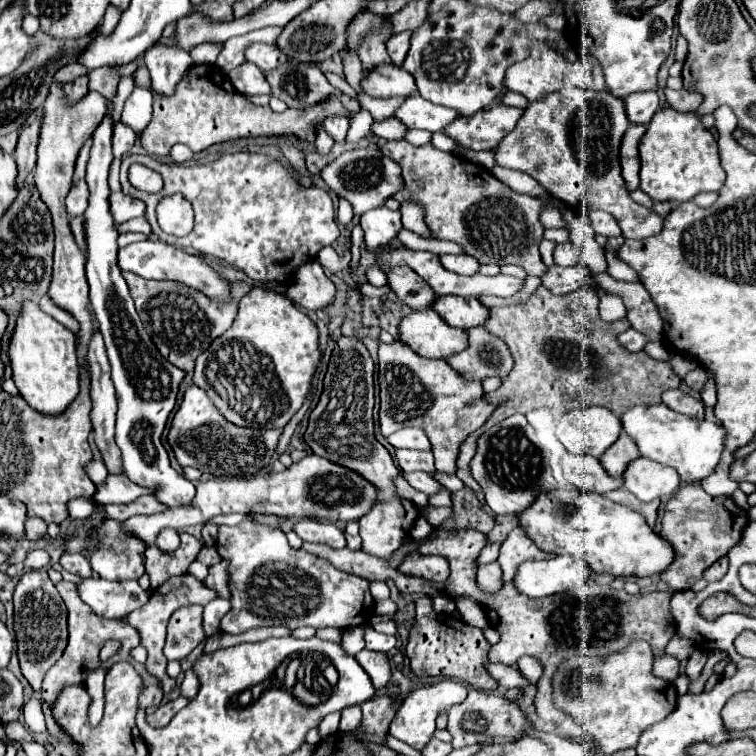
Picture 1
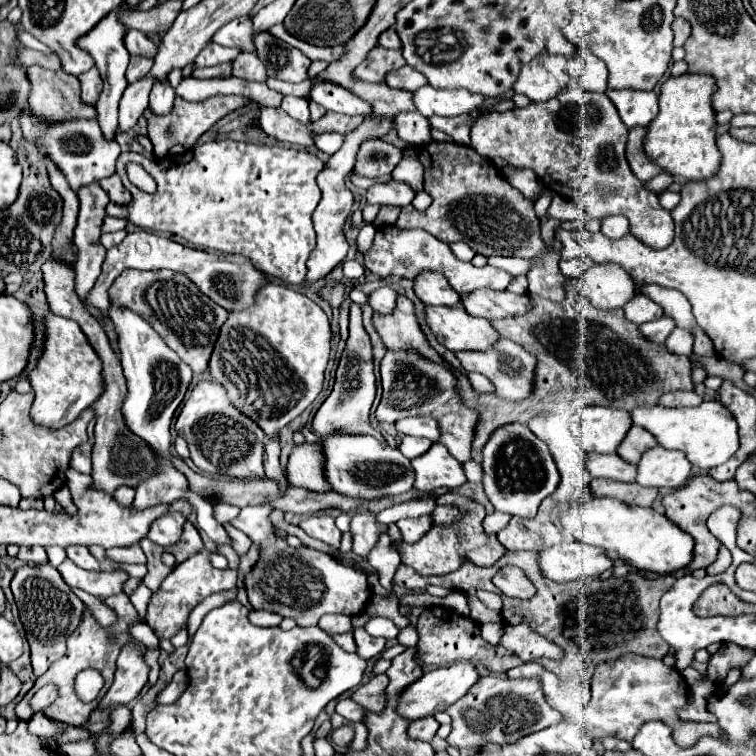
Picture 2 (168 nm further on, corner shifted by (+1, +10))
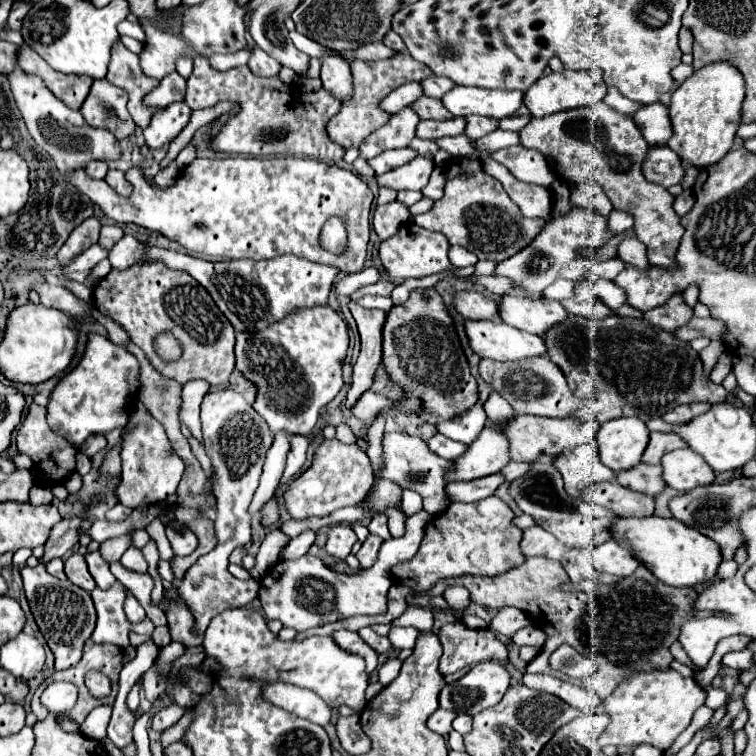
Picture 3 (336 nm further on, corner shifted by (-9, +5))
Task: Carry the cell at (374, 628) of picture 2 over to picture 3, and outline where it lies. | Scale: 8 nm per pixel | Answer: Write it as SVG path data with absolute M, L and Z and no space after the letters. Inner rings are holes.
M391 626L389 640L391 640L391 644L393 644L397 650L403 650L403 648L413 650L413 646L415 646L417 638L419 638L419 630L417 630L417 628L413 628L413 626L407 626L407 628Z

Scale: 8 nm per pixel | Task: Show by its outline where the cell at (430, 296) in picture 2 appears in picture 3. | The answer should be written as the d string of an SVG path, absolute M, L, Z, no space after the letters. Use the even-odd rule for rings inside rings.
M457 292L455 308L465 320L495 320L499 318L499 306L495 300L477 292Z

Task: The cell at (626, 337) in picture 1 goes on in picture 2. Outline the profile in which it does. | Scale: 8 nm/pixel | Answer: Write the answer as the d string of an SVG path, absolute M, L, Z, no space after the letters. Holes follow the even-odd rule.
M661 317L657 321L649 321L649 323L643 323L639 327L639 333L641 337L645 337L647 341L653 341L653 343L665 343L665 339L669 337L669 333L675 329L675 321L671 317Z

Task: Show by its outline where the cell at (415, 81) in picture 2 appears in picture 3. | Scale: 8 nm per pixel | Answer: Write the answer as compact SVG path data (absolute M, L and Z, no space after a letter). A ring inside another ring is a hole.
M431 76L431 78L423 80L423 88L425 88L425 96L429 96L429 98L443 98L443 94L447 94L449 90L455 88L455 82L451 82L451 78Z

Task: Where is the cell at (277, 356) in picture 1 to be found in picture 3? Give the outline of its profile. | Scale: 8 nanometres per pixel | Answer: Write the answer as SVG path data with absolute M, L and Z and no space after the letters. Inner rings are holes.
M329 306L299 310L259 334L237 334L237 370L257 384L257 400L253 406L265 418L271 432L287 430L289 434L311 434L319 410L329 404L343 386L341 366L347 346L349 334L345 320Z

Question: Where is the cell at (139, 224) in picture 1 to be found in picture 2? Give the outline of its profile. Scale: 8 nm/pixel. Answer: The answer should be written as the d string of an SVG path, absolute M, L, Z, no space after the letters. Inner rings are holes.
M105 217L105 221L103 221L103 233L107 233L107 231L119 231L119 229L125 229L127 227L127 219L119 219L119 217Z

